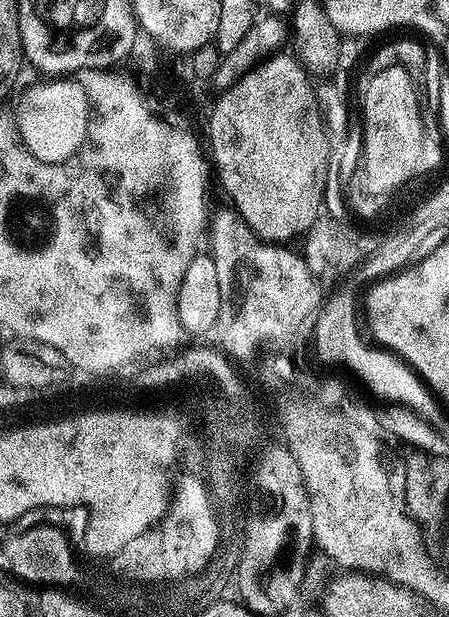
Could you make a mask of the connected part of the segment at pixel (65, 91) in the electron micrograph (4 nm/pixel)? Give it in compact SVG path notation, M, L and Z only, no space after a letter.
M48 79L28 88L18 101L16 130L24 148L48 165L70 161L85 143L91 106L82 83L76 79Z

